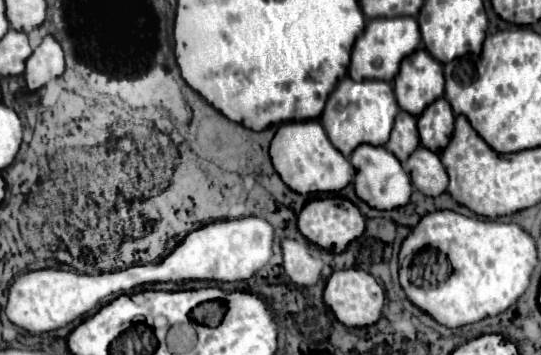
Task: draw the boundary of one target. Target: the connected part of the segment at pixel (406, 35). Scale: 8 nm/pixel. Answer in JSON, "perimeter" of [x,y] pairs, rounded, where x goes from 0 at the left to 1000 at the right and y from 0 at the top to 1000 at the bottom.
{"perimeter":[[[725,48],[725,54],[684,54],[669,104],[654,121],[651,138],[651,177],[647,177],[647,217],[654,228],[669,223],[702,223],[725,228],[739,194],[747,161],[765,149],[776,127],[776,82],[765,48]]]}

